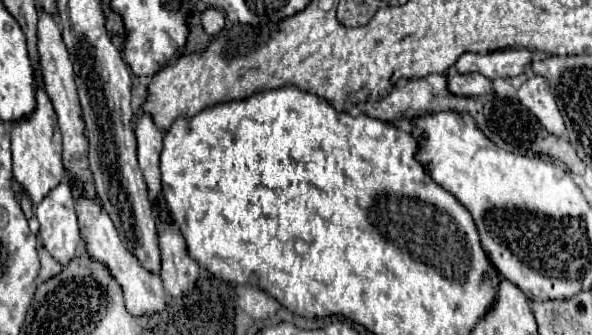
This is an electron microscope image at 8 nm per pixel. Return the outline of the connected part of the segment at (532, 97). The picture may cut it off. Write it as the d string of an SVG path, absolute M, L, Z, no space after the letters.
M528 74L528 80L518 88L518 100L542 122L542 126L548 132L558 136L564 134L562 114L550 92L550 84L544 76Z

